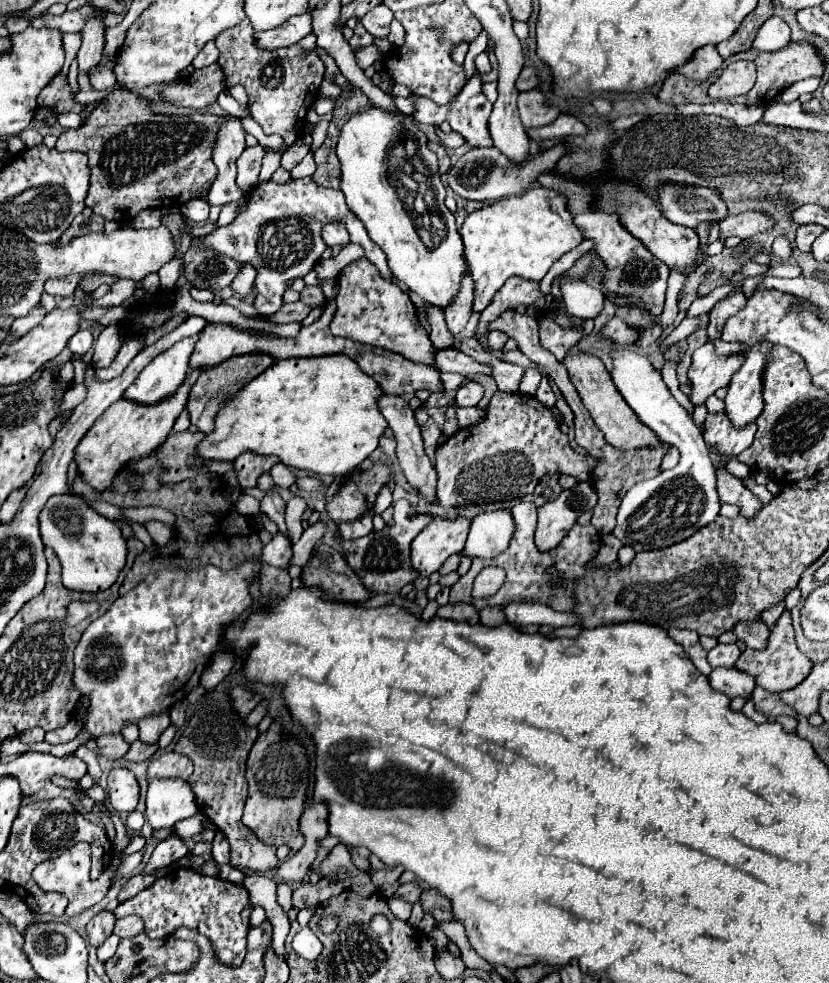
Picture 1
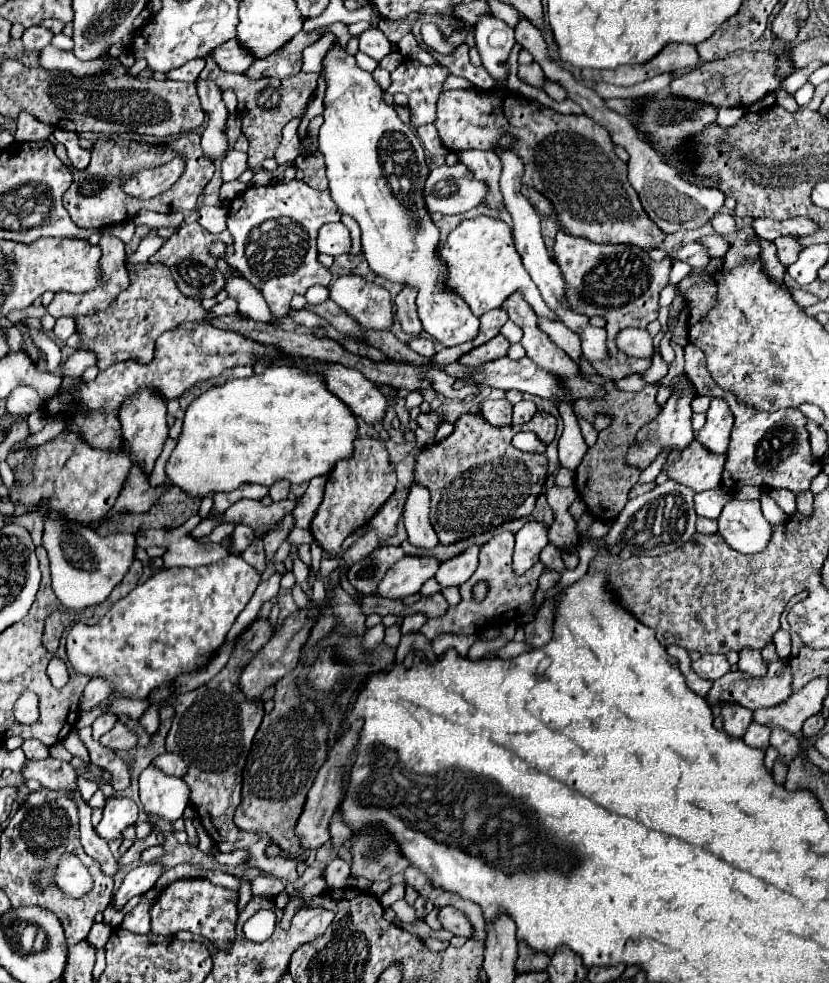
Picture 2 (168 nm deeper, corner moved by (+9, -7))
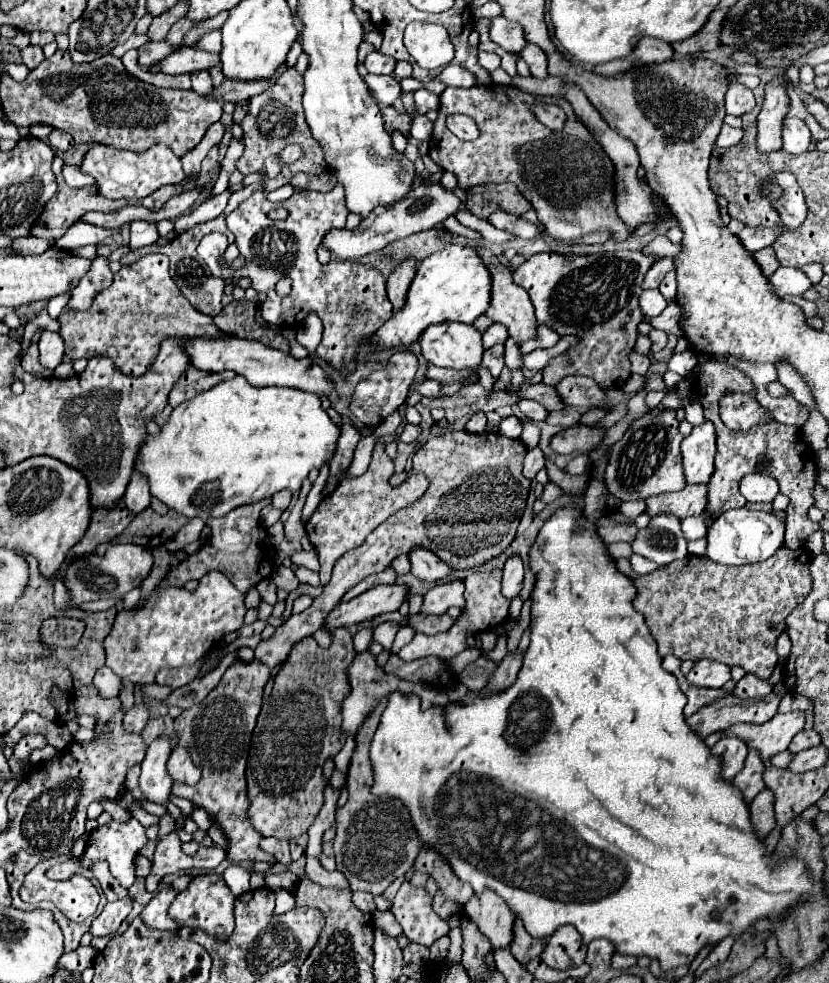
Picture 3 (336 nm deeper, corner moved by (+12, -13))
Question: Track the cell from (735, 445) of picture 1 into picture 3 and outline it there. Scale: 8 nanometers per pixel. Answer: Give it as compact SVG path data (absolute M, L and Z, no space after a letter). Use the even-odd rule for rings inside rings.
M685 485L685 489L677 493L659 493L659 497L647 499L649 515L657 513L671 513L679 519L689 515L697 515L703 511L707 503L707 485Z

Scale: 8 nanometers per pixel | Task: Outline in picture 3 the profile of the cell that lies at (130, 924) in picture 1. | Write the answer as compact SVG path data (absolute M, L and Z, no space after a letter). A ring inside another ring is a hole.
M165 887L165 889L157 891L153 895L153 899L139 913L139 919L143 921L143 925L147 925L149 929L169 929L169 931L175 931L177 923L167 917L167 905L171 905L175 895L177 895L177 891L173 887Z

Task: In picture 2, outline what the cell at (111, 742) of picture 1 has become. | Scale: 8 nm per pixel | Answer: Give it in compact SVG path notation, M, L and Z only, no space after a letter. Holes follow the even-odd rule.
M116 721L116 725L100 739L100 743L104 747L114 749L116 753L124 753L124 751L130 751L138 743L138 735L134 731L130 731L124 723Z

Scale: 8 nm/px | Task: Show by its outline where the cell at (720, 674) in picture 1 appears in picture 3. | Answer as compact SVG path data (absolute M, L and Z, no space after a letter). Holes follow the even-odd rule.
M723 737L713 745L711 751L723 759L723 777L733 779L743 769L743 761L749 749L745 741L739 741L739 737Z

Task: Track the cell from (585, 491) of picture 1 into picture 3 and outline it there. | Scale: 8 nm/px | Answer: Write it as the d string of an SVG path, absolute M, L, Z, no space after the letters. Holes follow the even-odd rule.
M511 555L503 567L503 595L507 599L513 599L523 589L523 577L525 577L525 563L521 555Z

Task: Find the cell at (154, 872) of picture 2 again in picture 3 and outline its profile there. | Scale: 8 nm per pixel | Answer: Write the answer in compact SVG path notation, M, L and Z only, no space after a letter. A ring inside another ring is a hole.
M127 895L125 899L119 899L119 901L107 903L105 909L101 911L101 915L93 921L91 933L99 935L99 937L113 935L119 929L121 921L131 913L133 903L135 903L135 897L131 897L131 895Z

